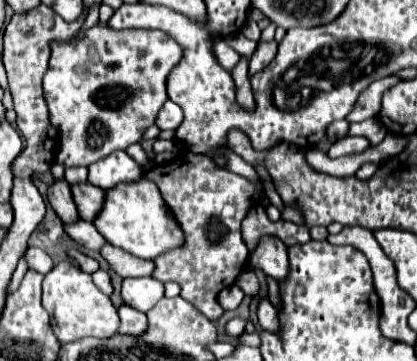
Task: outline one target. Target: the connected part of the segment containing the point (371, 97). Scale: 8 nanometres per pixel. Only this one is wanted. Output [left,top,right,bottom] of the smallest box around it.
[347,76,401,122]

